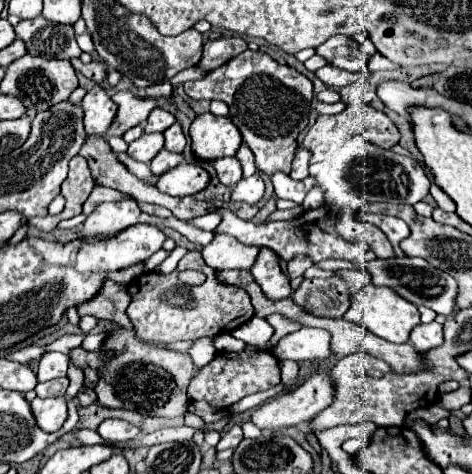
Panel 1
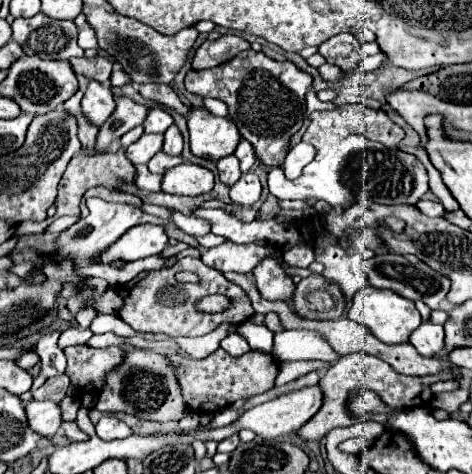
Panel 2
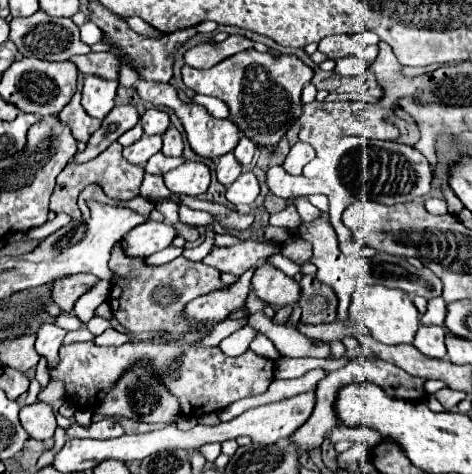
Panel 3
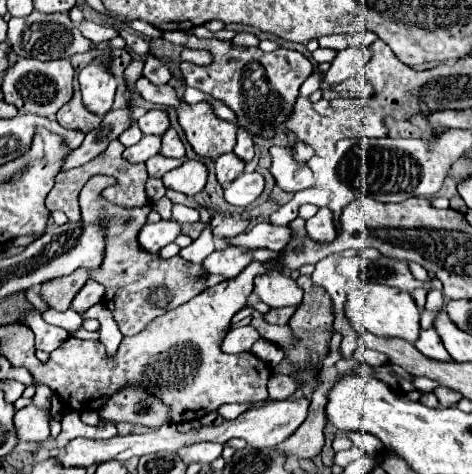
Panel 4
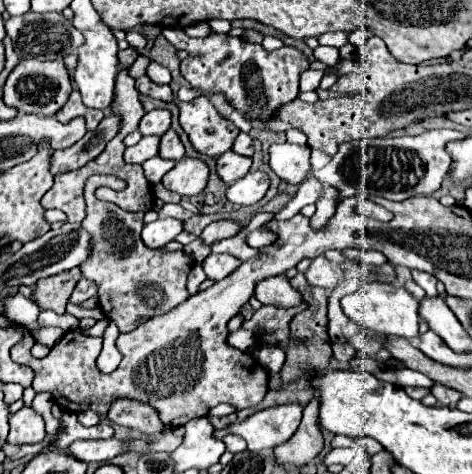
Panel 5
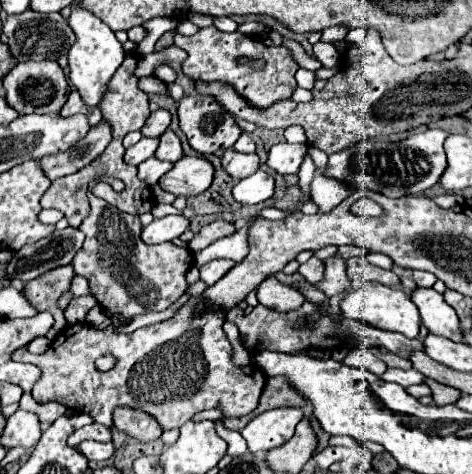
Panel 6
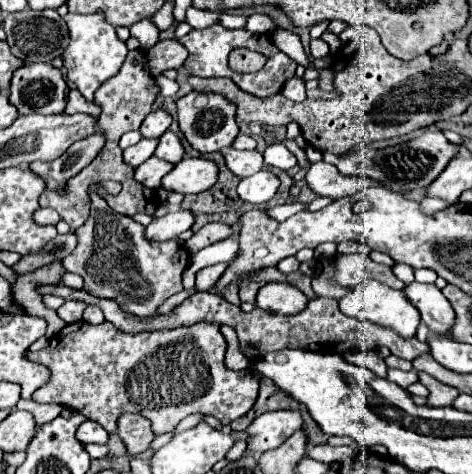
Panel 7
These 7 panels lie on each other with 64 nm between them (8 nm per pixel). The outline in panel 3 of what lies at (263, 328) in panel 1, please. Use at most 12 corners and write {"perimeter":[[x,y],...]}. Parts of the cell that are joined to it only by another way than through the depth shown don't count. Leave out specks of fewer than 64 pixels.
{"perimeter":[[256,334],[250,350],[264,358],[278,360],[274,344],[262,334]]}

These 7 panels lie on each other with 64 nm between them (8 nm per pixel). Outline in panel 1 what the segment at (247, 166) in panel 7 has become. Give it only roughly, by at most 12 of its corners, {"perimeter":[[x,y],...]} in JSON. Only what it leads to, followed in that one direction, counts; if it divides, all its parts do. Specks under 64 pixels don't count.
{"perimeter":[[216,160],[220,184],[234,186],[242,178],[240,162]]}

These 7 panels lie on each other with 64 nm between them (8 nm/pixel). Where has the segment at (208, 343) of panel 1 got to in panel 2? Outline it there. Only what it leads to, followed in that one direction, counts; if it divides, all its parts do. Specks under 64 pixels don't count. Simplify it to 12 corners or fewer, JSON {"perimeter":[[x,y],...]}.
{"perimeter":[[222,324],[202,338],[176,338],[190,358],[206,358],[236,326]]}

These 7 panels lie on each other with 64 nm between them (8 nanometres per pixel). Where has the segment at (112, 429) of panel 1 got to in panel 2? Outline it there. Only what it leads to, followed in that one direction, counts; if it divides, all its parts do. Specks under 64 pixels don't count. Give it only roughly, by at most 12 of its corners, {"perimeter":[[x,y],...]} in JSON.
{"perimeter":[[114,416],[96,424],[102,440],[122,440],[134,434],[132,428]]}

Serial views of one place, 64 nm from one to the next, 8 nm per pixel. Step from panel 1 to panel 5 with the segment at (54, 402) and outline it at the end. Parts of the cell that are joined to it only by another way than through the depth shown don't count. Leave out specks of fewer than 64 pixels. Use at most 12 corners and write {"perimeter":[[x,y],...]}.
{"perimeter":[[34,408],[10,416],[10,444],[38,444],[46,438]]}

